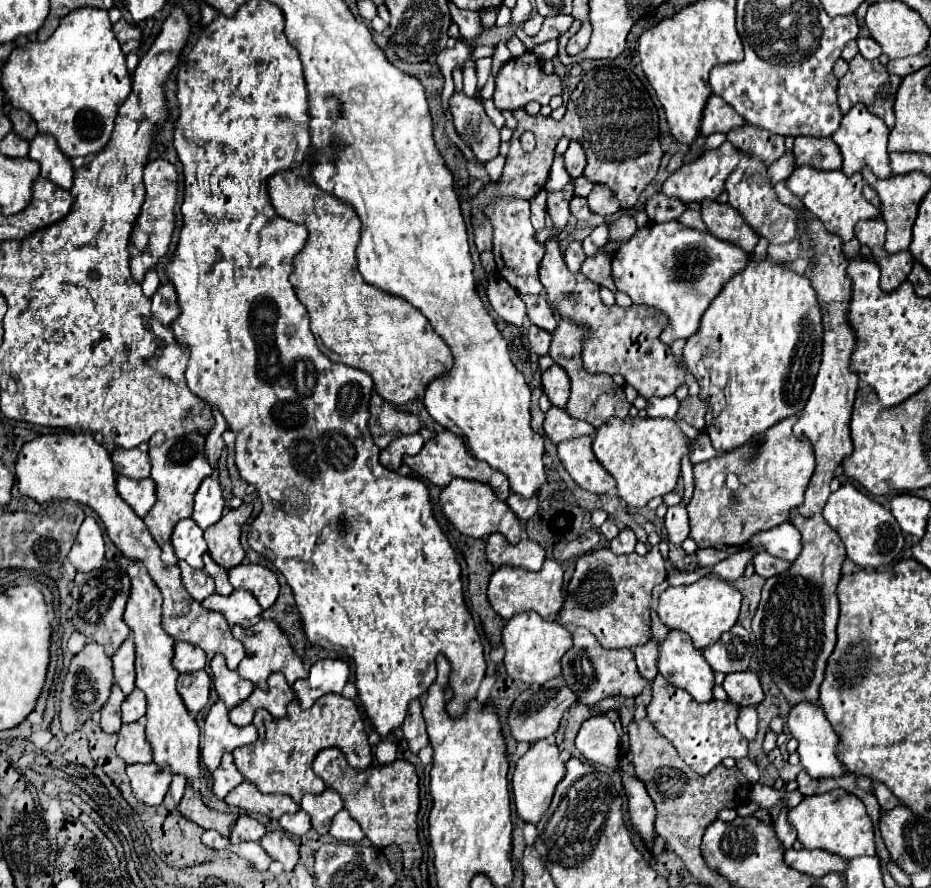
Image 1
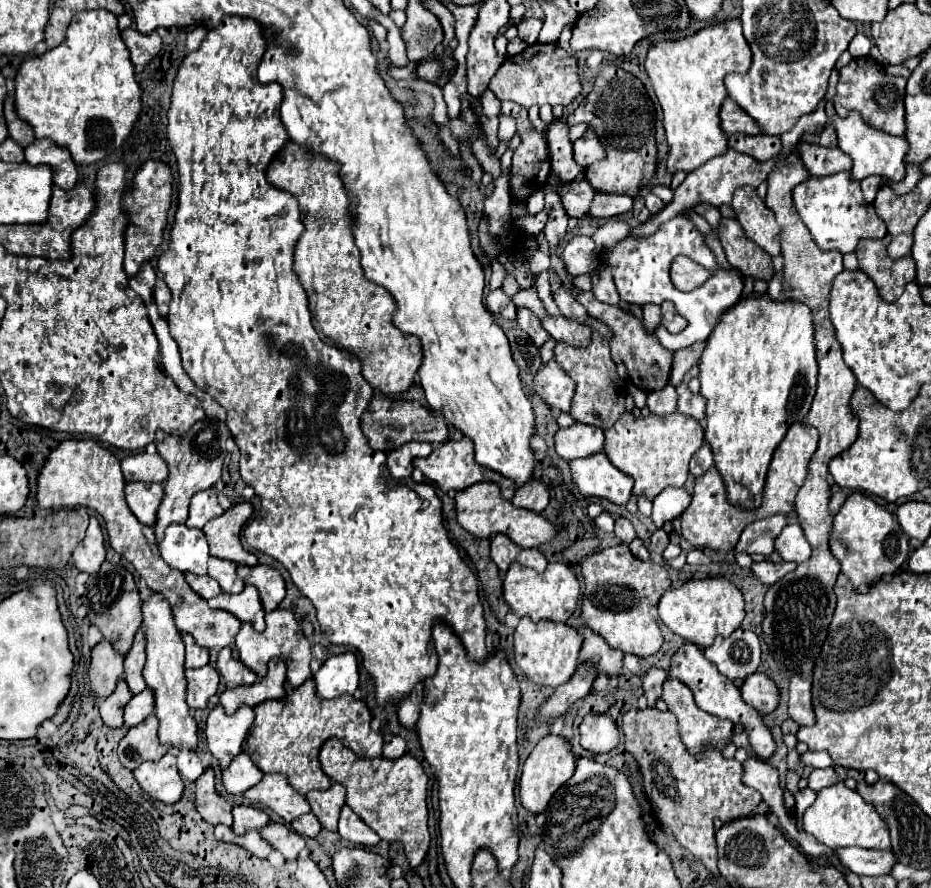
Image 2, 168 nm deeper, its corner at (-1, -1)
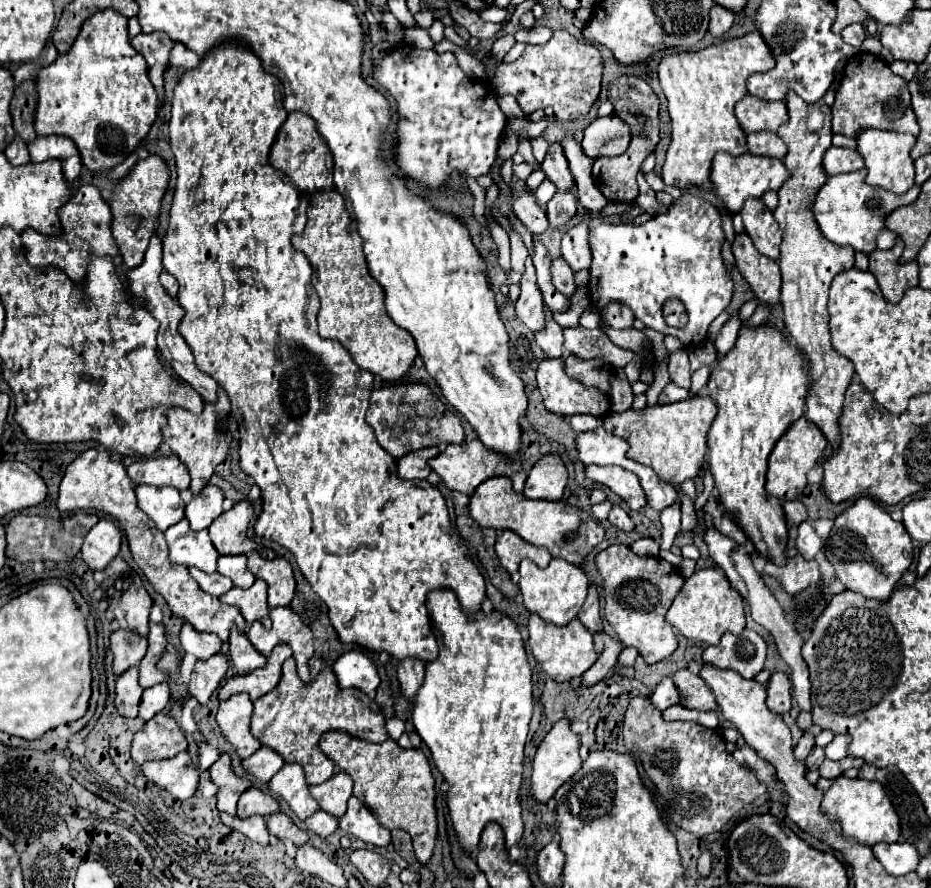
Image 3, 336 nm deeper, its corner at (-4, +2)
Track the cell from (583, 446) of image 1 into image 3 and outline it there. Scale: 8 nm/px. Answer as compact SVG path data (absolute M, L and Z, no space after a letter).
M587 465L585 477L603 487L609 487L633 511L639 511L641 507L645 507L645 493L641 491L639 479L631 471L625 471L623 467L613 467L613 465Z

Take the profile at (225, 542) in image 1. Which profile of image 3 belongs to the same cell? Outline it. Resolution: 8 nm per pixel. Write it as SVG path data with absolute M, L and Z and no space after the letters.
M239 501L209 525L209 535L219 555L247 555L251 551L259 551L265 559L276 558L272 549L257 545L247 537L247 527L251 519L253 505L249 501Z

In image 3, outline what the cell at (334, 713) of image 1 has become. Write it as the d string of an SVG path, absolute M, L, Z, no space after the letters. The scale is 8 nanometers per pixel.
M291 657L283 663L283 677L279 685L261 699L253 701L255 709L251 715L251 733L263 747L277 751L285 763L301 765L307 785L319 785L333 775L333 763L319 747L319 737L325 731L343 731L371 743L383 743L389 735L385 729L385 717L379 707L375 709L373 699L357 689L341 691L333 679L331 667L327 667L321 659L311 659L309 667L315 669L313 679L303 683L295 671L295 659Z

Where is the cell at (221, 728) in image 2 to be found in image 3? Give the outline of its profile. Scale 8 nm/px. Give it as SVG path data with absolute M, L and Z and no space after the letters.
M239 693L233 699L221 701L217 711L219 729L223 737L235 747L235 753L239 759L247 759L261 747L261 743L249 733L251 711L253 711L253 703L245 693Z

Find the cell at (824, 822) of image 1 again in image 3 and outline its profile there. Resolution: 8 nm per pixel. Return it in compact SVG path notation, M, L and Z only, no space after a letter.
M837 777L829 791L825 791L825 797L821 801L821 811L831 823L841 825L841 835L855 839L861 845L873 845L873 843L895 843L899 841L899 817L893 811L893 805L889 803L889 797L885 795L883 787L877 781L861 781L861 779L847 779Z

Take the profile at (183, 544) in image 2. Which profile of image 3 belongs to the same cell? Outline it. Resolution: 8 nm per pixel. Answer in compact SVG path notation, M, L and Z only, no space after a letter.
M187 519L171 525L165 531L165 539L169 545L169 559L171 563L197 567L205 573L215 571L217 565L217 549L213 547L207 531L193 531Z

